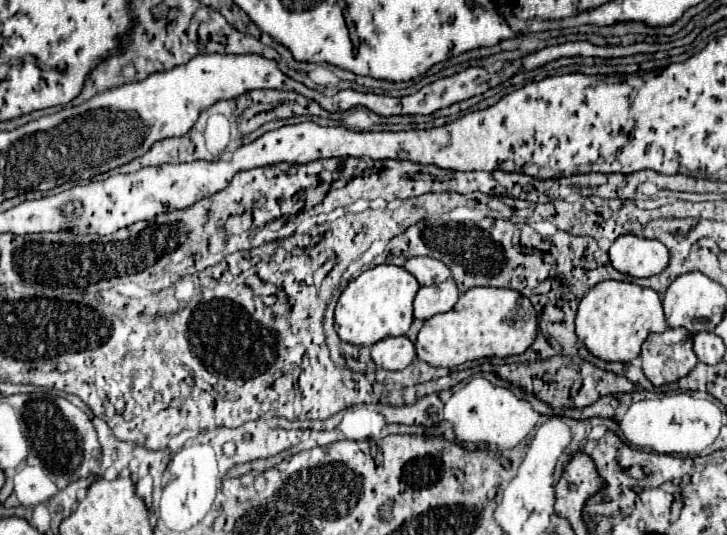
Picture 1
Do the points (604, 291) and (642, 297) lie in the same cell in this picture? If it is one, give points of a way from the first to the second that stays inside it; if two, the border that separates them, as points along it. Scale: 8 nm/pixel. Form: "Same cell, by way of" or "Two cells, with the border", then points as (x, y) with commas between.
Same cell, by way of (620, 300)

